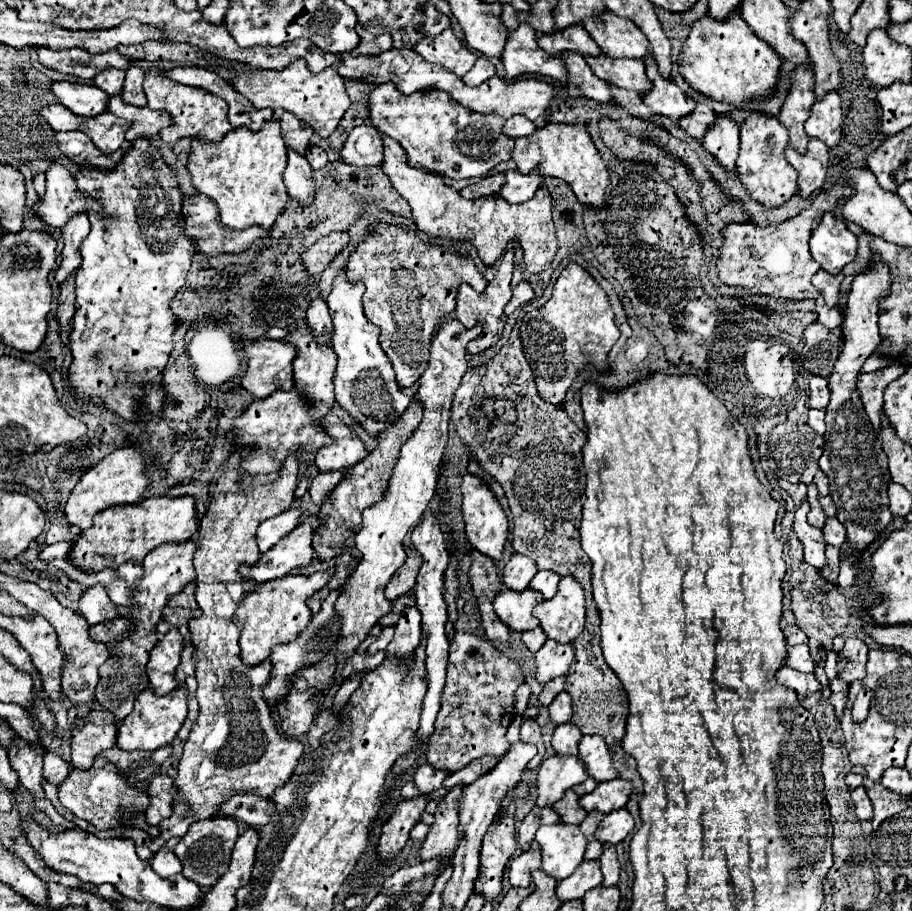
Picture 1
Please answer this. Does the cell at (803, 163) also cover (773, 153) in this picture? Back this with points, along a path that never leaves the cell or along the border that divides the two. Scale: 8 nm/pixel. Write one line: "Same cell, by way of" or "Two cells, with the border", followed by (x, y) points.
Two cells, with the border (788, 145), (784, 153), (787, 162), (798, 172), (798, 191)

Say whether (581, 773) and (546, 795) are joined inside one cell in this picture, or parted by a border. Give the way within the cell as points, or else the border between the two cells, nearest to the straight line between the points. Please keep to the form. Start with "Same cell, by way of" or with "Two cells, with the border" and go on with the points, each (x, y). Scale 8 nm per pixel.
Same cell, by way of (560, 782)

